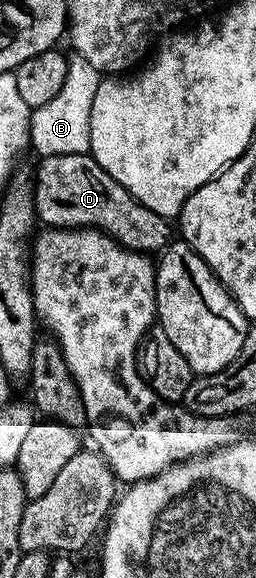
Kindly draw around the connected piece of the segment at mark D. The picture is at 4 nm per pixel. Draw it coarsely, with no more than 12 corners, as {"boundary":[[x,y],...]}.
{"boundary":[[91,153],[39,159],[36,216],[163,251],[169,219]]}

